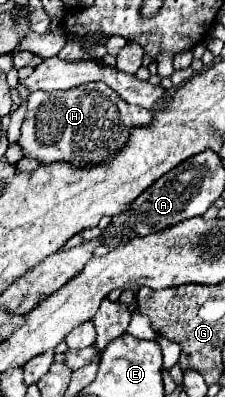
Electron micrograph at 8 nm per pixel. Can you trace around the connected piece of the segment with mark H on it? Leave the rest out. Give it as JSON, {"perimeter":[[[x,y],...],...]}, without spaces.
{"perimeter":[[[89,82],[69,90],[55,92],[31,92],[27,98],[27,114],[21,126],[19,144],[25,156],[39,158],[43,164],[61,160],[75,164],[77,168],[99,164],[109,158],[129,138],[131,126],[145,126],[151,120],[151,112],[137,108],[121,100],[105,82]]]}

